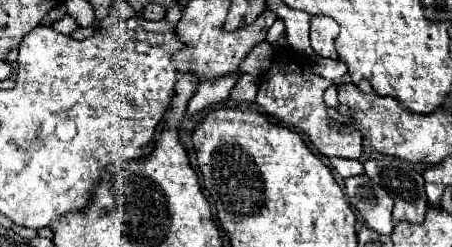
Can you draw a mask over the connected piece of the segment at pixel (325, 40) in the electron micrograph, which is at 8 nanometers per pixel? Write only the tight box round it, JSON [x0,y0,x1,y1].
[311,16,339,58]

